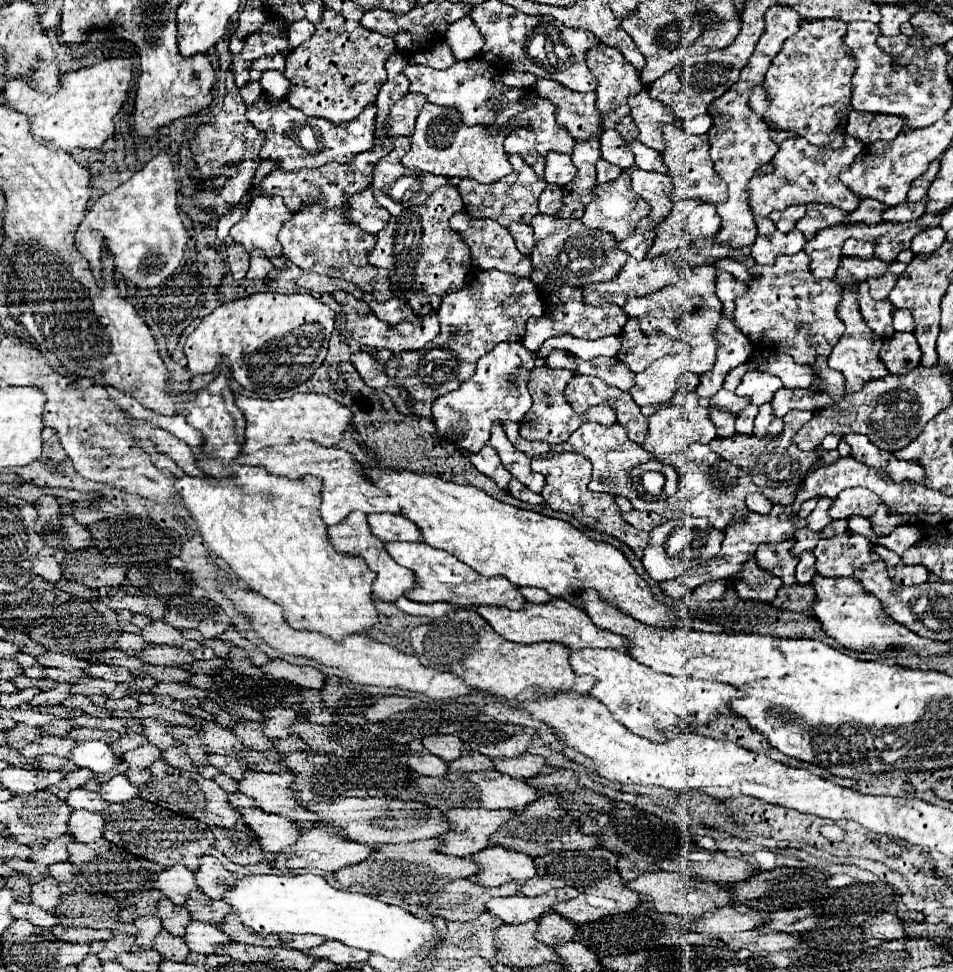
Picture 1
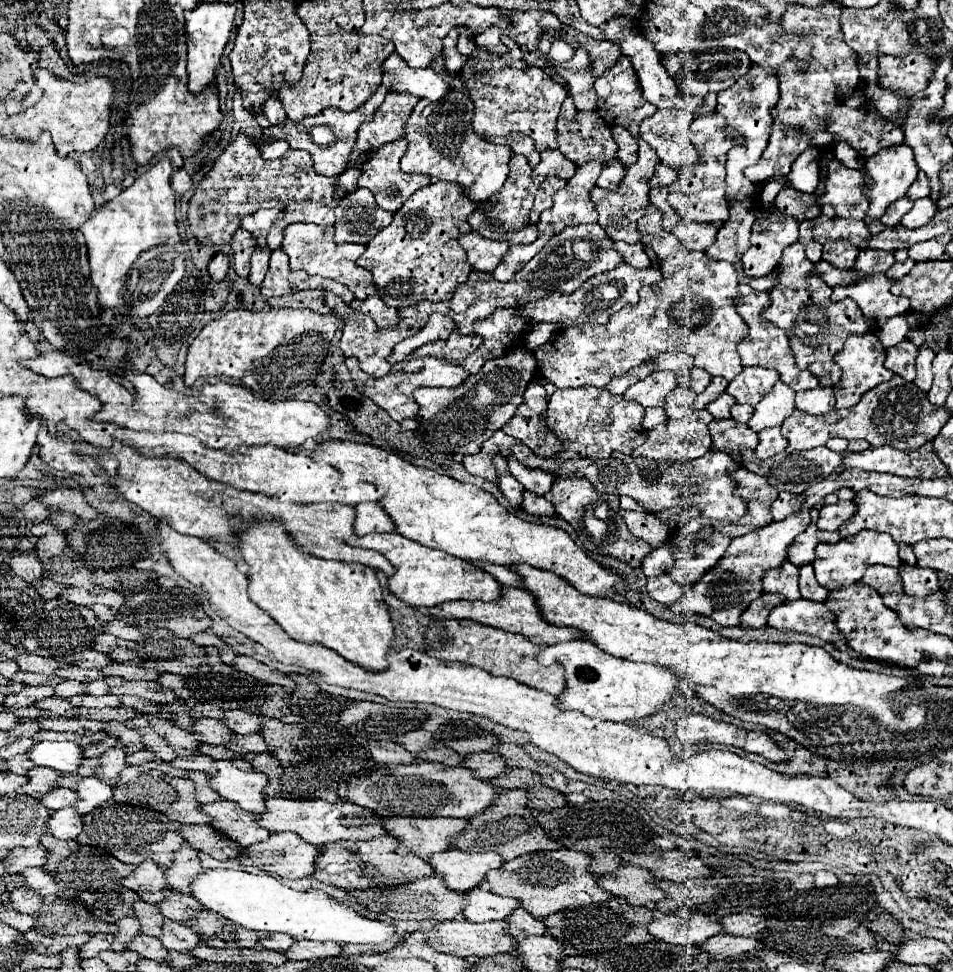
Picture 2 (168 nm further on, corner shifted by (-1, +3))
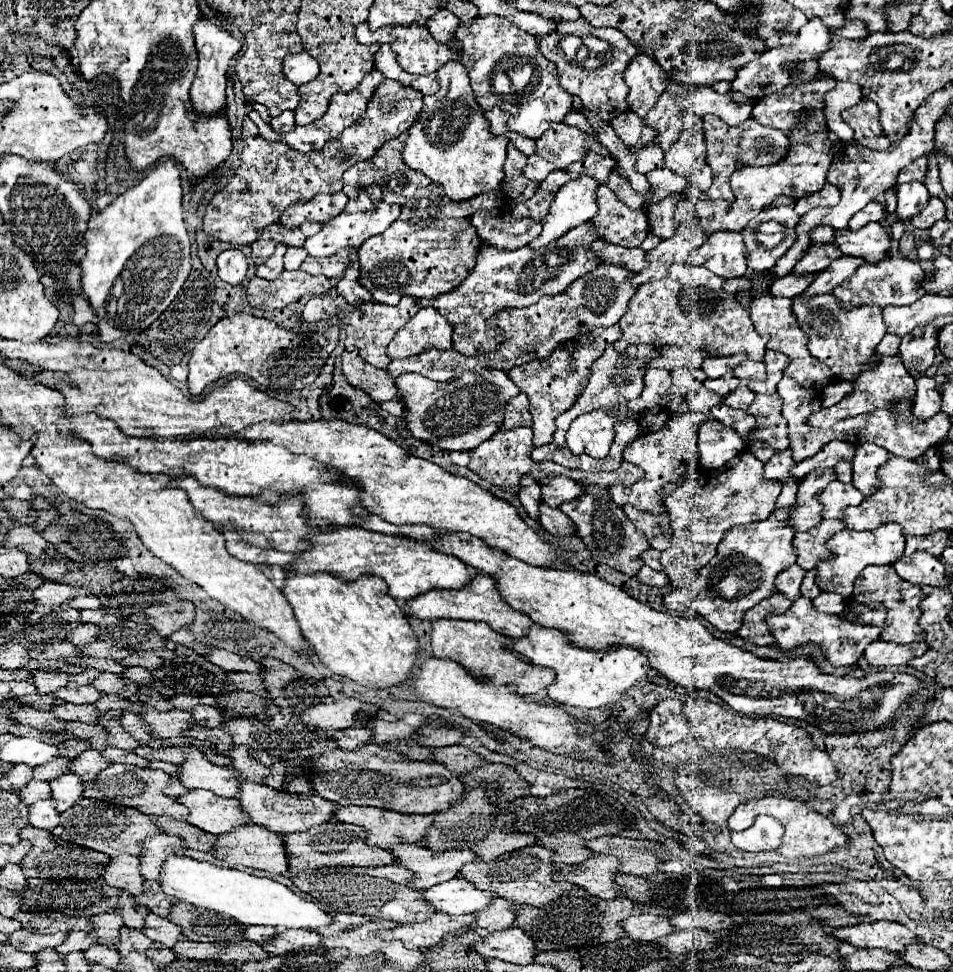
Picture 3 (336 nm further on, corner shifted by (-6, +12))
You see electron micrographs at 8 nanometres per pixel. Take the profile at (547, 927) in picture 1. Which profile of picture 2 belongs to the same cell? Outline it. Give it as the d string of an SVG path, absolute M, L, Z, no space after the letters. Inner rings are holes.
M522 907L514 909L512 915L504 921L508 923L508 935L516 939L524 939L528 935L544 935L544 923L540 923L536 917L530 917L530 913Z

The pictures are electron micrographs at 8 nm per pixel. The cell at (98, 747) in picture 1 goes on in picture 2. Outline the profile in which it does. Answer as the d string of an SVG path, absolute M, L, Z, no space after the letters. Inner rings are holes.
M42 741L32 745L32 749L26 753L26 757L38 765L56 769L62 773L74 773L78 771L78 763L82 757L82 747L78 743L70 741Z

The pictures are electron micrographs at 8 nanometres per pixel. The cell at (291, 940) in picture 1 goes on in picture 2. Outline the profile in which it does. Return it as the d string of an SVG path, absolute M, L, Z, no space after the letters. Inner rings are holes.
M274 933L274 935L260 935L260 947L264 949L272 949L272 951L286 951L292 945L292 937L282 935L282 933Z

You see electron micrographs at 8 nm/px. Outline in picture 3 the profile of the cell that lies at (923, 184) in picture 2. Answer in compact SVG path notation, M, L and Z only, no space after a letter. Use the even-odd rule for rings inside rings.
M921 156L917 158L917 162L911 162L909 166L905 166L905 170L901 170L897 182L903 184L903 182L925 182L925 176L927 176L927 156Z

